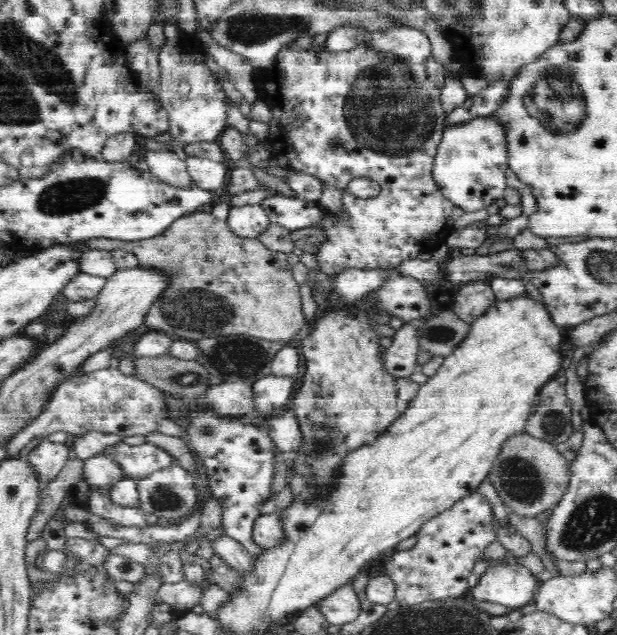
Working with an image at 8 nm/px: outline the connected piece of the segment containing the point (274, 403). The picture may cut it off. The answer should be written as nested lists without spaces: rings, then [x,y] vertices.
[[[270,374],[254,383],[255,409],[253,415],[267,415],[275,409],[286,409],[286,403],[294,398],[296,375]]]

